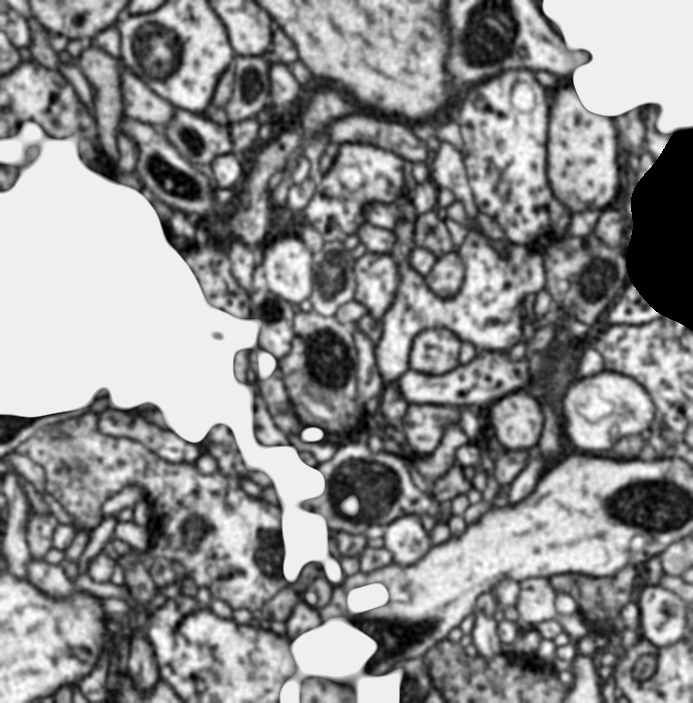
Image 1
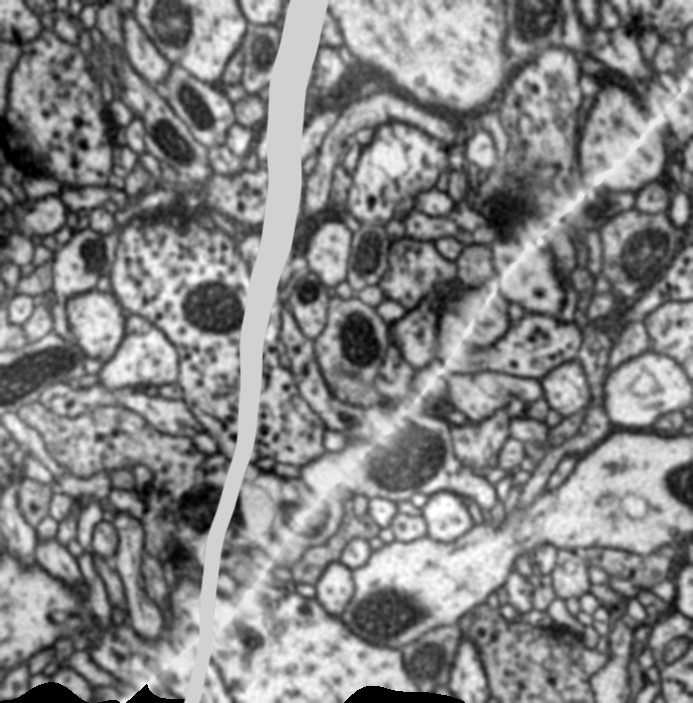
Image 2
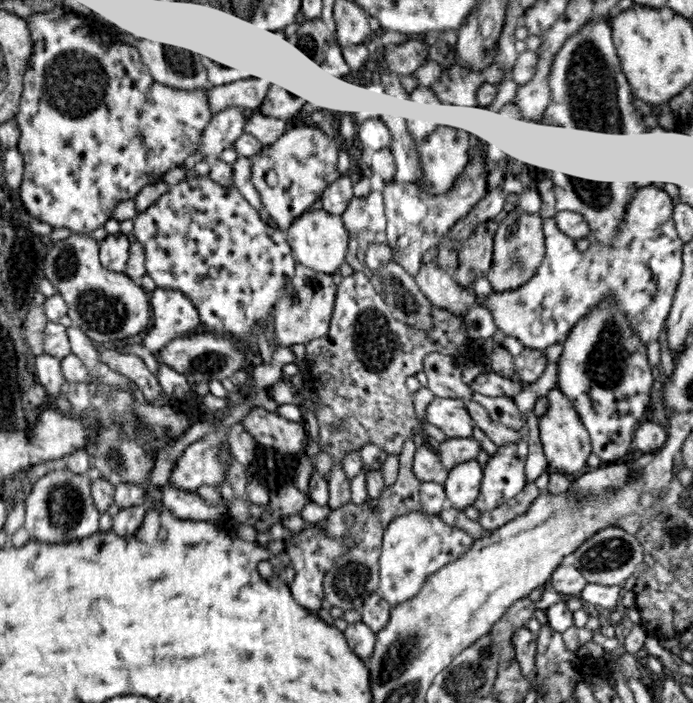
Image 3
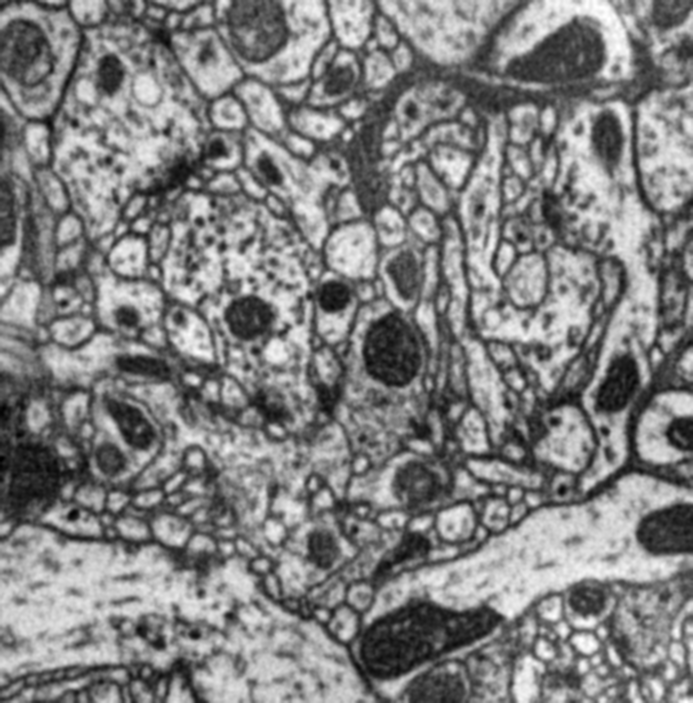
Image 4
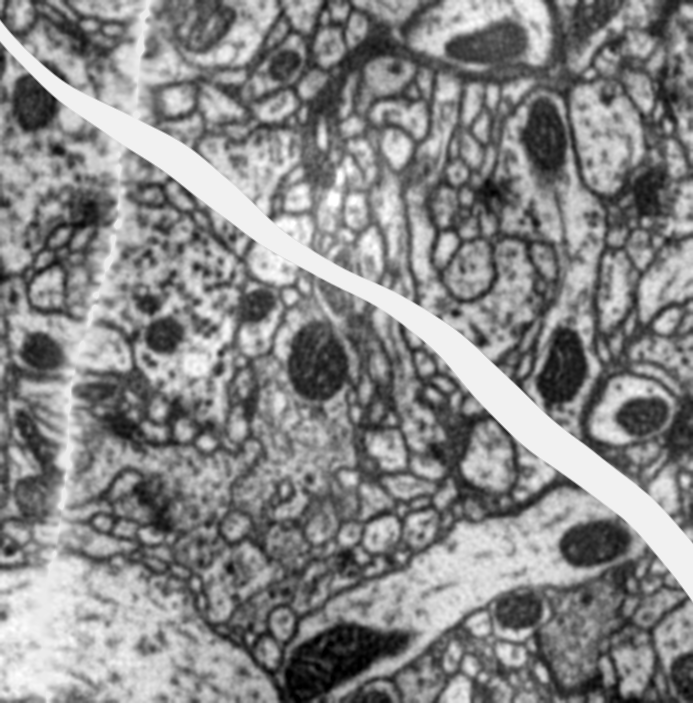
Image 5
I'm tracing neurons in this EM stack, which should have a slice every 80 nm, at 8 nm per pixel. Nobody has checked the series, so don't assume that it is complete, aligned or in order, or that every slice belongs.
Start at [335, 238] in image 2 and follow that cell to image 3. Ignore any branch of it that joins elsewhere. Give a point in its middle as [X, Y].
[318, 241]

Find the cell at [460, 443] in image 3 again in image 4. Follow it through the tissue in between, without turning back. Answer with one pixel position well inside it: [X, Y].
[489, 469]

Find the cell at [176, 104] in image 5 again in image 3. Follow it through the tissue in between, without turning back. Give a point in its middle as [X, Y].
[245, 94]

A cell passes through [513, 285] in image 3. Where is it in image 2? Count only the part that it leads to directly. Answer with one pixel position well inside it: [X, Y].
[473, 264]

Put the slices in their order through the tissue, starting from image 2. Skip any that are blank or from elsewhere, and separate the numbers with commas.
2, 1, 4, 5, 3

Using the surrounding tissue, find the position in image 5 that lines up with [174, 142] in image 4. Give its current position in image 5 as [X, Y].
[98, 171]

